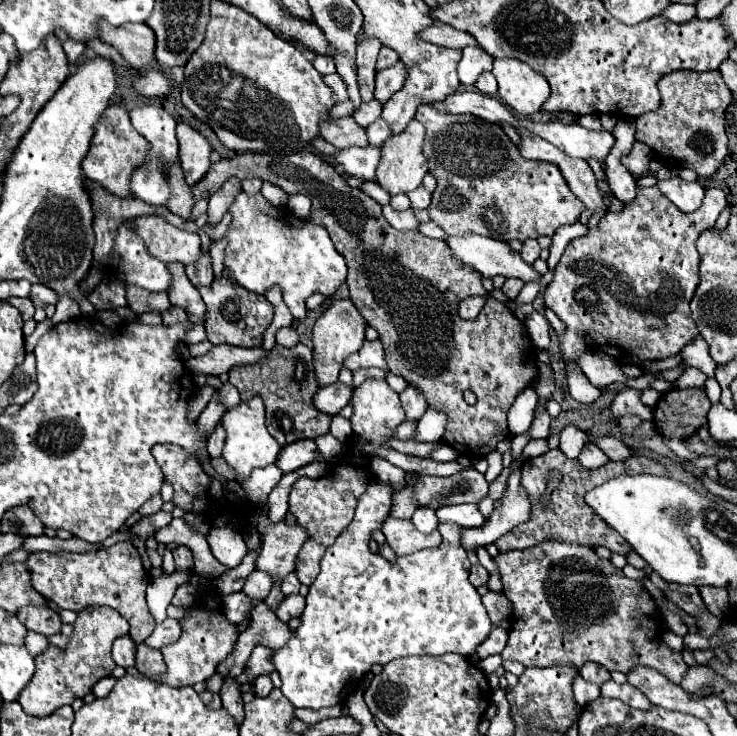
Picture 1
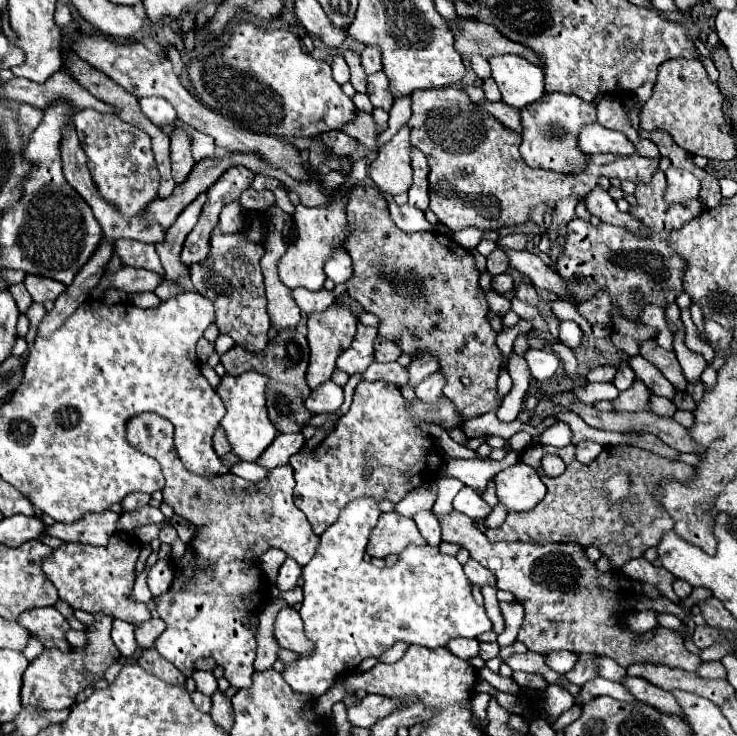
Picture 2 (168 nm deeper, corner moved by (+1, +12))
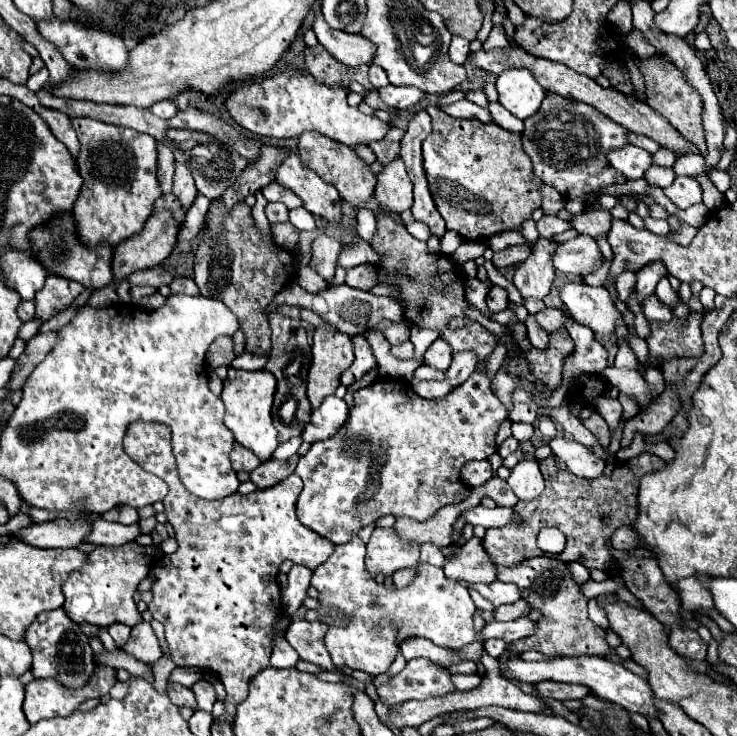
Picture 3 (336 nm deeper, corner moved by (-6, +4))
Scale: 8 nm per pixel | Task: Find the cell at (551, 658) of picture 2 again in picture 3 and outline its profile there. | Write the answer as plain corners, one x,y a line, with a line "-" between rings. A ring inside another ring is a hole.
574,656
574,658
554,658
544,662
524,662
524,660
508,660
506,670
512,678
522,682
542,682
542,680
554,680
554,682
570,682
570,684
584,684
588,686
596,696
606,698
610,702
622,704
630,712
640,712
642,716
656,714
654,698
650,684
642,680
640,676
626,670
620,662
614,662
610,658
598,658
598,656

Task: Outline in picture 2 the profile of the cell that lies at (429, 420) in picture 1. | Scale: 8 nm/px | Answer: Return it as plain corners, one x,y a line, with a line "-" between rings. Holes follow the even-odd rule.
433,372
433,376
427,376
423,382
415,386
415,394
423,398
425,402
437,402
441,398
441,390
445,386
445,376
439,372

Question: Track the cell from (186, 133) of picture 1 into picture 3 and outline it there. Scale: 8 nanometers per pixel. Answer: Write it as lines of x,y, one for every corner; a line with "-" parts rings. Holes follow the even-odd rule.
176,164
176,174
174,174
174,190
172,190
178,200
182,202
182,208
188,208
194,198
196,198
196,186
194,186
194,180
192,180
192,174
190,170
184,166
184,164

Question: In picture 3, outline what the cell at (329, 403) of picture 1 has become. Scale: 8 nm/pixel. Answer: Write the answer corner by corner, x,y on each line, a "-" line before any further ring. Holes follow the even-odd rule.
328,396
316,410
312,410
310,422
302,432
302,440
304,442
326,440
338,432
338,428
346,422
346,418
348,418
346,402
338,396

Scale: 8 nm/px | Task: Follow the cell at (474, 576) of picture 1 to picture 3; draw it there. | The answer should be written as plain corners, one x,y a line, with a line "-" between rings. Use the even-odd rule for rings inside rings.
494,580
492,584
470,584
476,592
480,592
484,598
488,598
494,606
510,604
520,600
520,590
514,584
506,584
500,580

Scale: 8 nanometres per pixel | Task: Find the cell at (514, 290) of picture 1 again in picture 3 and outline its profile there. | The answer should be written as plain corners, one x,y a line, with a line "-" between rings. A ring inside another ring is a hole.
492,286
490,292
488,292
486,302
488,302
488,308
492,312
502,312
504,308
508,308
508,292
500,286

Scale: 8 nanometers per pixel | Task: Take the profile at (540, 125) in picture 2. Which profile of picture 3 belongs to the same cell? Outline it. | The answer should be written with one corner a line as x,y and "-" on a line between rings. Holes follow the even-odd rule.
548,92
540,110
524,120
524,152
532,158
534,174
548,186
554,186
562,196
568,196
568,200
588,194
586,204
592,204
596,200
594,190
610,184
624,184
626,178
616,172
608,160
606,154
612,148
622,148
626,142
626,128
608,120
602,112
592,108
590,104
568,100
564,96
-
564,110
564,116
558,114
-
562,120
562,134
558,134
558,124

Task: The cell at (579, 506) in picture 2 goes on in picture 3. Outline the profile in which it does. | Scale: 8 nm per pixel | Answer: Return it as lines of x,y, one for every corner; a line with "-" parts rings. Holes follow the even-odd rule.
642,452
640,456
618,462
610,476
598,476
592,480
572,476
568,470
558,468
556,456
548,456
546,460
540,460
540,470
546,480
546,490
538,500
532,502
518,502
514,506
516,516
520,518
520,524
508,524
504,528
490,528
486,530
486,536
482,538
484,550
488,552
490,560
494,564
512,566
526,558
544,556
544,552
536,544
536,536
542,528
554,526
564,532
566,536
566,548
562,554
558,554
558,560
564,562
582,562
588,568
598,568
606,574
616,574
618,564
612,556
612,534
620,526
632,526
638,520
638,486
640,478
650,472
658,472
666,466
664,460
660,460
656,454

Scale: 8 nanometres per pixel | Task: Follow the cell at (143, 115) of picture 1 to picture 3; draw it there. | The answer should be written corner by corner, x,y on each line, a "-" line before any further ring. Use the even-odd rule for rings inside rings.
162,100
162,102
152,104
150,112
156,114
158,118
164,118
164,120
166,120
166,118
172,118
172,116
176,114
176,106
174,106
172,102
168,102
168,100

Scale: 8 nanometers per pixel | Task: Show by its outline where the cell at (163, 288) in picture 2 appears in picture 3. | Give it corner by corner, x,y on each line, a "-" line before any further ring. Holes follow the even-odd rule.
174,278
170,284
170,290
172,294
198,294
194,280
188,280
188,278

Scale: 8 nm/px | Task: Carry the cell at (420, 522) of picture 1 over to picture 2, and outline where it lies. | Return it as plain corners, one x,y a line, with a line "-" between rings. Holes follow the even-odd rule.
431,510
429,512
419,512
413,520
415,520
419,532
423,534
423,538
429,546
439,546
441,544
441,526
439,526
439,522
437,522
437,518

